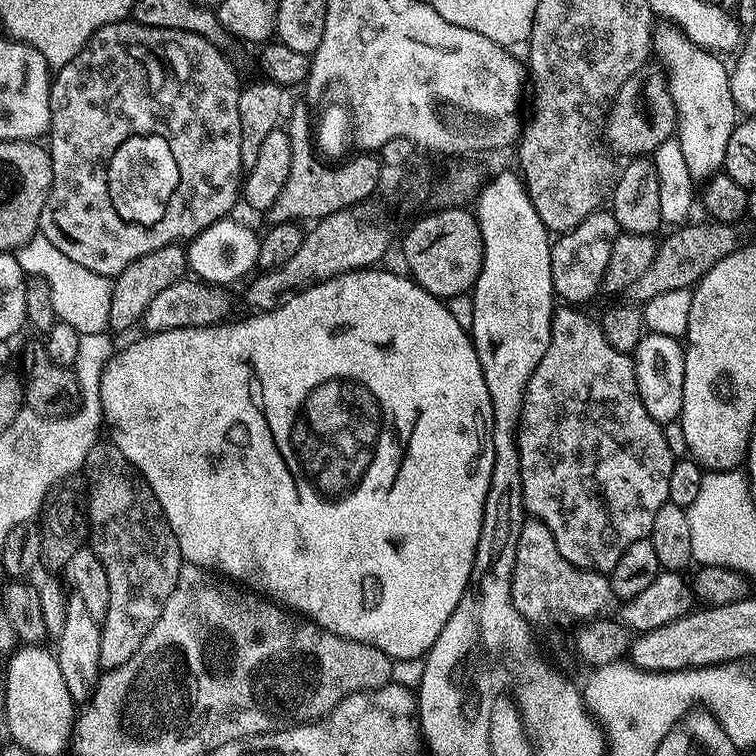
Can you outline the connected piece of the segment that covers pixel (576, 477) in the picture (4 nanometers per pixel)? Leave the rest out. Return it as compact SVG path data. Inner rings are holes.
M560 306L553 311L552 314L552 333L550 334L550 346L546 346L546 354L542 354L542 362L538 362L538 366L534 370L534 374L530 374L530 382L524 387L524 401L522 402L522 414L520 415L520 423L516 426L516 445L518 446L518 458L520 459L520 477L522 478L522 498L524 499L525 513L533 520L540 520L546 526L546 530L550 530L550 534L554 538L554 542L558 542L558 554L562 554L562 558L566 558L566 562L570 562L575 568L583 568L589 572L597 574L608 574L614 566L618 566L618 558L622 558L622 554L626 554L626 549L639 540L647 540L651 537L652 527L654 526L654 517L658 515L658 510L662 510L662 506L668 503L668 491L670 490L670 470L674 463L673 456L668 446L666 446L666 438L663 436L663 427L654 418L650 418L650 414L646 414L646 406L642 406L642 398L638 394L638 382L636 381L636 361L629 353L622 350L614 350L614 346L610 346L610 342L606 342L606 334L601 330L599 323L595 319L592 320L576 306Z

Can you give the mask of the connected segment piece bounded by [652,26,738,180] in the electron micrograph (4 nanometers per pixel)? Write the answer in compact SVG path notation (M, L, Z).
M660 27L653 31L652 50L666 60L677 115L674 138L682 146L686 170L690 170L693 179L700 180L723 169L726 145L738 123L738 109L730 90L730 68L720 61L723 59L717 53L707 52L690 42L679 28Z

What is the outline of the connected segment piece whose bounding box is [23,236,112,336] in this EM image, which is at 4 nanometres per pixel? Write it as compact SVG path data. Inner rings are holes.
M37 236L30 238L25 248L27 251L23 270L29 277L45 280L49 284L50 301L57 317L74 326L74 330L78 330L81 336L105 331L110 318L112 280L102 274L94 274L94 270L86 270L86 266L78 266L78 262L66 258L66 254L52 247L46 238L43 240L39 240Z

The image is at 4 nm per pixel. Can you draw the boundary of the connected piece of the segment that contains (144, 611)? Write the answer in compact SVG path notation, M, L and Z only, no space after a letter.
M96 443L86 454L82 476L87 488L90 547L106 566L106 582L110 585L110 606L100 625L98 642L100 667L107 670L130 662L138 654L138 646L146 642L146 634L154 630L166 598L176 589L182 557L178 538L174 538L158 498L154 498L154 490L116 444Z

